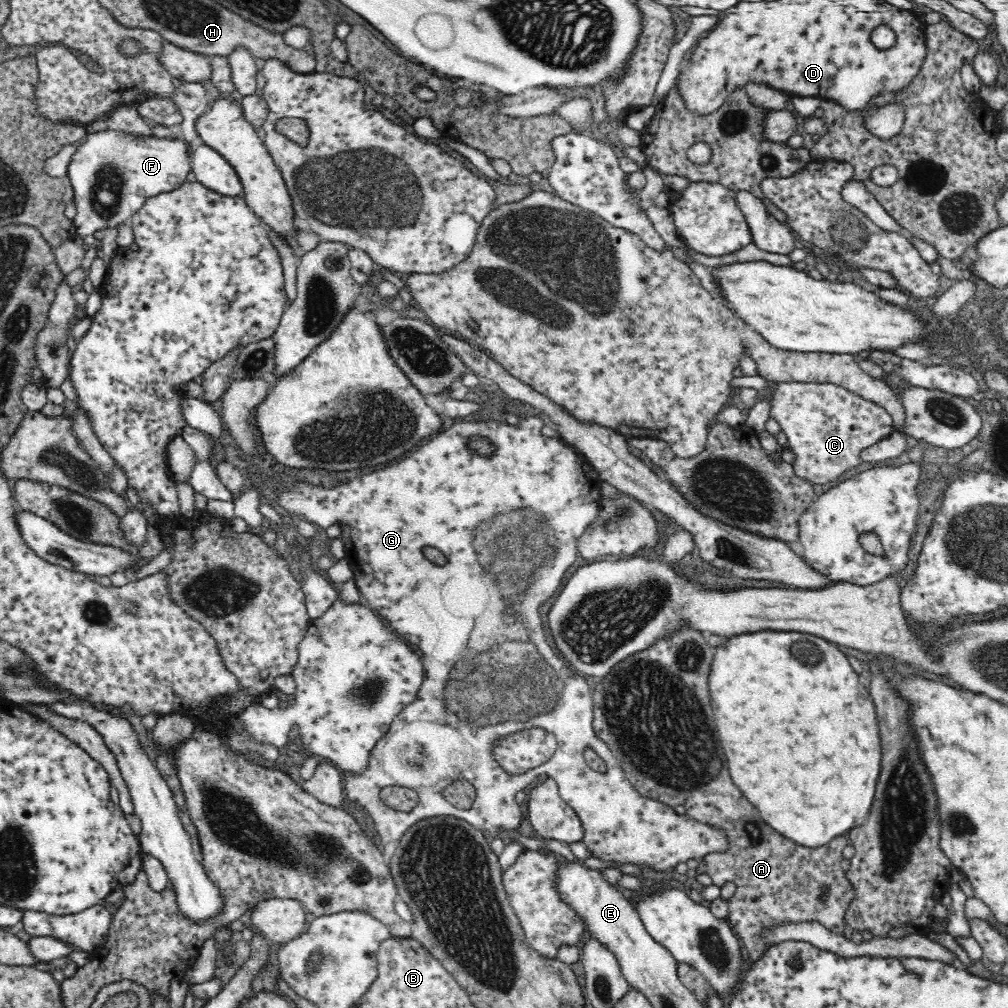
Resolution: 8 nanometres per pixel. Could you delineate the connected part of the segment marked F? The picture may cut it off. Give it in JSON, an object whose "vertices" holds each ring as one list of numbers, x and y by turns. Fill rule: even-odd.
{"vertices":[[116,129,86,133,77,143,67,174,74,189,73,200,77,212,72,219,77,236,83,240,93,236,96,230,114,228,117,224,129,222,147,198,180,188,187,181,188,174,193,172,190,149,190,143,184,141,182,136,137,135]]}

